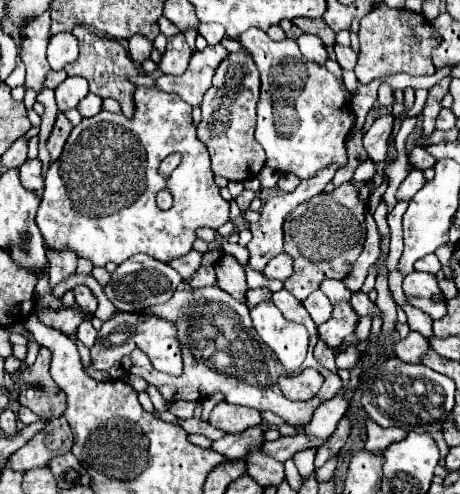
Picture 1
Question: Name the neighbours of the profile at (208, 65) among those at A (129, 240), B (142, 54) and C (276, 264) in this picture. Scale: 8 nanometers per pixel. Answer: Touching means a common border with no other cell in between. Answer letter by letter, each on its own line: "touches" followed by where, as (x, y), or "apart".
A: touches (175, 93)
B: apart
C: apart

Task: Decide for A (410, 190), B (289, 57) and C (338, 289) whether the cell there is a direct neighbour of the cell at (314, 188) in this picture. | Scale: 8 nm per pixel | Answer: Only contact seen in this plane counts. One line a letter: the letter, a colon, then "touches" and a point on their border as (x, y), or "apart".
A: apart
B: touches (320, 170)
C: apart

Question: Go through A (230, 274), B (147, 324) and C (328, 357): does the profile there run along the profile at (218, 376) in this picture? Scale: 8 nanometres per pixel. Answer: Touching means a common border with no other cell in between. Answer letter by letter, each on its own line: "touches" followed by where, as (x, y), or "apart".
A: touches (230, 294)
B: touches (148, 356)
C: touches (321, 363)

